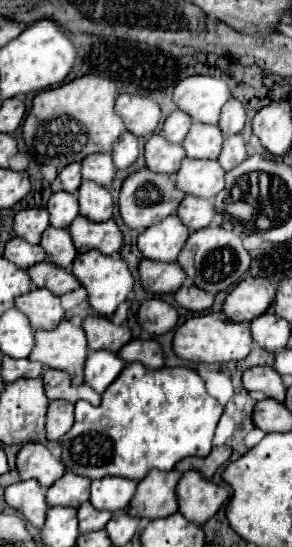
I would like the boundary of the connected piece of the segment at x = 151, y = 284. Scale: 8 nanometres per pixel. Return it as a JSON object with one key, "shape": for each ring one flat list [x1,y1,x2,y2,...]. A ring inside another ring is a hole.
{"shape":[[149,258,141,260,139,274,143,288,155,294,175,294,187,280,187,274,177,262,157,262]]}

